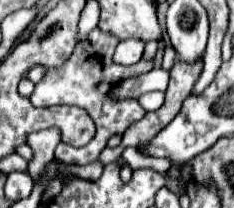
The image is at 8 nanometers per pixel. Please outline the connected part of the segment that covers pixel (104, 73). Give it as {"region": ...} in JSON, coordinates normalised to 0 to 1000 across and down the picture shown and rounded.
{"region":[[[406,135],[380,154],[380,173],[363,192],[346,192],[329,212],[329,231],[295,288],[278,288],[252,327],[192,327],[192,365],[150,404],[150,442],[132,452],[141,490],[235,481],[235,500],[338,510],[380,538],[389,577],[415,606],[415,644],[372,702],[355,702],[355,712],[244,702],[235,760],[286,769],[303,788],[355,788],[355,750],[423,750],[432,721],[449,712],[457,673],[483,644],[526,644],[568,587],[585,587],[620,558],[620,529],[603,519],[603,500],[585,481],[483,481],[466,452],[534,375],[637,346],[654,327],[654,288],[594,288],[568,317],[509,317],[483,298],[483,250],[491,250],[500,212],[509,212],[500,173],[457,163],[432,135]]]}

